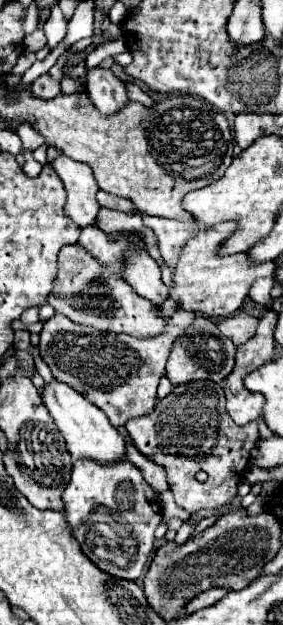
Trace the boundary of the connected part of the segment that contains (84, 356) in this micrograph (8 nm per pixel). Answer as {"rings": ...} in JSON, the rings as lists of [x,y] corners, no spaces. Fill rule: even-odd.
{"rings":[[[177,311],[171,319],[167,319],[167,327],[159,337],[135,339],[123,333],[109,333],[87,325],[77,325],[71,323],[71,319],[55,313],[41,329],[39,351],[43,361],[51,367],[55,379],[85,395],[85,399],[103,409],[109,421],[119,427],[125,425],[127,419],[153,411],[157,401],[157,385],[165,373],[169,351],[175,339],[179,339],[179,335],[183,335],[193,321],[195,315]]]}

